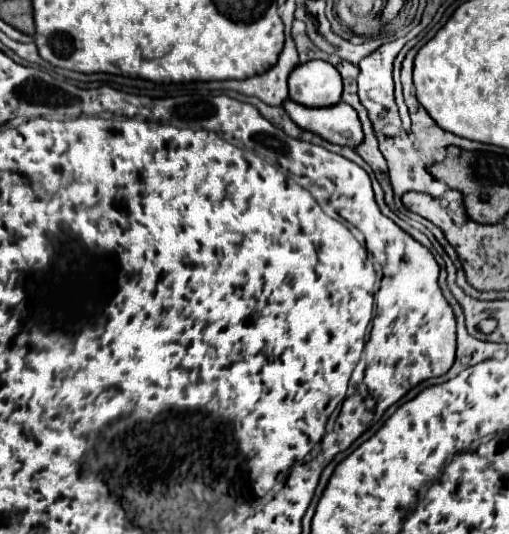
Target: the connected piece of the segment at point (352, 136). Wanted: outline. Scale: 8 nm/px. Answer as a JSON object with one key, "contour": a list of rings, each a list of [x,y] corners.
{"contour":[[[286,101],[284,109],[298,127],[320,135],[324,141],[352,149],[356,149],[364,141],[360,119],[348,103],[310,109],[294,101]]]}

